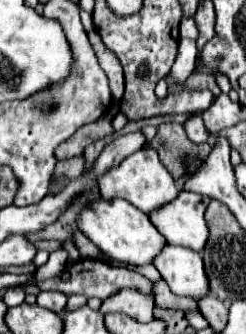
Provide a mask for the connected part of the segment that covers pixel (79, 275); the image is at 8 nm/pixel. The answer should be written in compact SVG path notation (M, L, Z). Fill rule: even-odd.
M82 259L82 261L76 261L74 265L66 265L66 271L70 273L70 279L64 281L62 279L62 273L50 277L50 279L44 279L44 281L38 281L36 287L40 291L62 291L66 295L74 295L74 293L82 293L86 297L93 297L88 299L87 304L94 310L99 310L102 301L108 299L110 295L118 293L120 289L124 287L134 287L142 293L152 293L152 281L148 281L146 277L142 277L140 273L134 273L134 271L128 271L124 267L112 267L104 261L98 261L98 259ZM98 297L98 298L94 298ZM102 299L102 301L100 300Z

